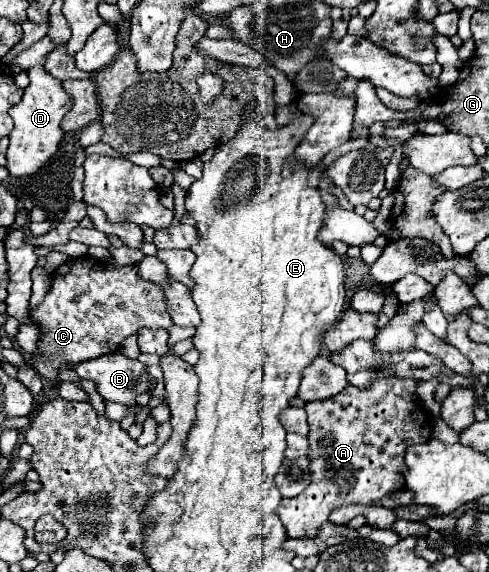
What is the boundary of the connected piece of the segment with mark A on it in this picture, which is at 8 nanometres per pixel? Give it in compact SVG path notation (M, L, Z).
M381 376L369 388L359 390L355 386L347 386L333 398L307 402L307 420L309 420L309 458L313 482L307 492L301 492L295 498L283 498L277 508L277 514L289 534L289 538L313 538L323 522L329 522L329 514L347 504L373 504L383 496L397 492L405 486L405 450L411 444L425 444L431 436L431 424L427 414L417 406L415 388L419 382L415 378L397 378L397 376Z

